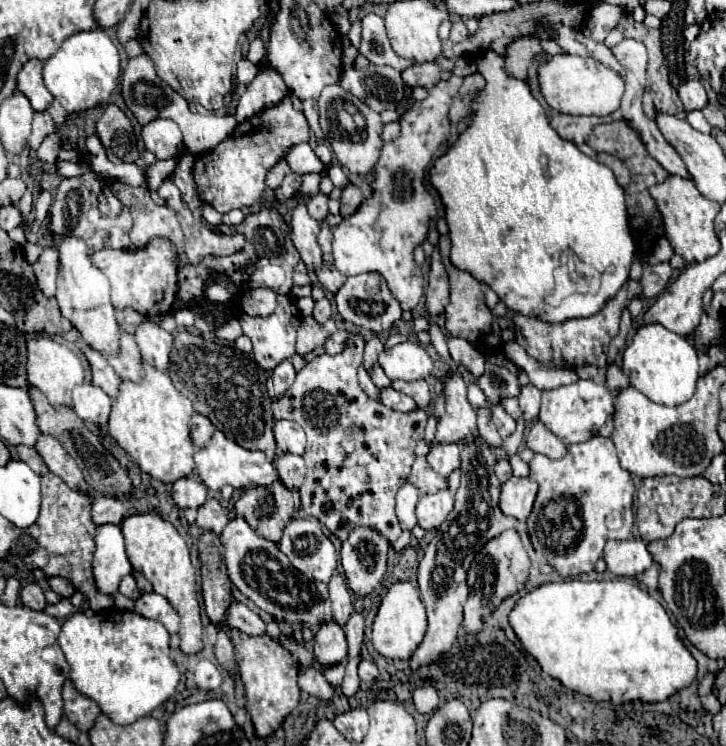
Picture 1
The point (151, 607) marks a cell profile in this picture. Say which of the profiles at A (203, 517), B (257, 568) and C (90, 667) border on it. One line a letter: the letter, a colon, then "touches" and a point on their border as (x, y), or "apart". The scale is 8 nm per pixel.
A: apart
B: apart
C: touches (153, 618)

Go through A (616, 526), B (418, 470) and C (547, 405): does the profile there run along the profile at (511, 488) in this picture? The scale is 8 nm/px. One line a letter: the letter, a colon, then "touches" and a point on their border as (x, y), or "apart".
A: touches (535, 496)
B: apart
C: apart

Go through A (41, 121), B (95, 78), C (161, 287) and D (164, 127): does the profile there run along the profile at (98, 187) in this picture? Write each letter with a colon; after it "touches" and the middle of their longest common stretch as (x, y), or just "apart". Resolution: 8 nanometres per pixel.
A: apart
B: apart
C: touches (113, 248)
D: apart

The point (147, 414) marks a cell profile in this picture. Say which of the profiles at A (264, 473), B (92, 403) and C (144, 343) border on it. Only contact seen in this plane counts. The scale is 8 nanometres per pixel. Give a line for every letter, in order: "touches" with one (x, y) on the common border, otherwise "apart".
A: touches (194, 461)
B: touches (110, 412)
C: touches (155, 368)

